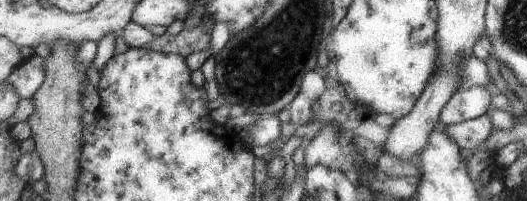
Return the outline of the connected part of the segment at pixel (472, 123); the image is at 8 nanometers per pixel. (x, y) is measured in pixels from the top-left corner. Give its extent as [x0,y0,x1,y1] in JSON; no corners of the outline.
[446,113,493,150]

